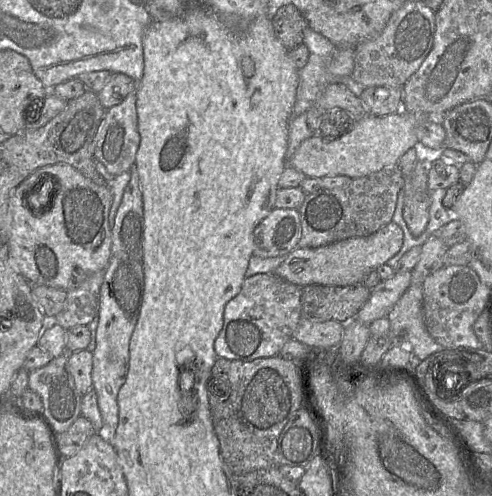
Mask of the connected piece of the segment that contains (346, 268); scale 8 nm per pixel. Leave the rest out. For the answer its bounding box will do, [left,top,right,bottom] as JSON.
[273,221,403,287]

